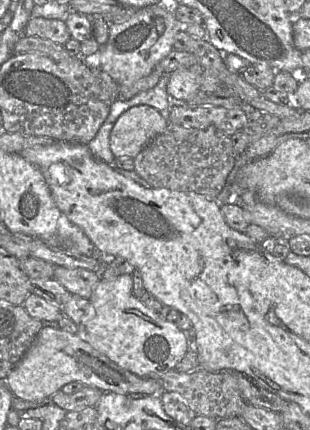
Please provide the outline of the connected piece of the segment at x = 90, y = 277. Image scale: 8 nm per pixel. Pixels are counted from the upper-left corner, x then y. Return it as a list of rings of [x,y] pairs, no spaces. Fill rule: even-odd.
[[[55,266],[56,279],[72,295],[89,299],[99,282],[99,274],[83,268],[66,268]]]

